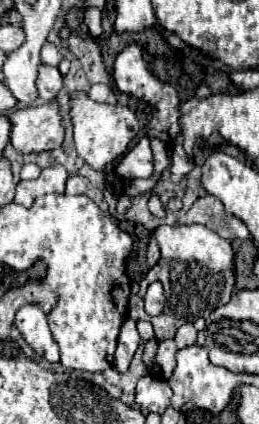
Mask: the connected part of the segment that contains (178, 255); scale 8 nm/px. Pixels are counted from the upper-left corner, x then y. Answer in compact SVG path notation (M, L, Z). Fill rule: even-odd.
M163 224L153 230L153 236L161 250L161 258L141 280L139 292L129 302L129 316L133 320L149 320L155 328L155 338L161 342L161 340L173 338L175 330L185 322L195 322L197 318L207 320L211 310L227 304L235 288L235 274L233 274L231 242L217 236L203 224L187 224L187 226ZM155 280L163 284L167 302L165 302L163 314L153 318L143 310L143 296L147 286Z

